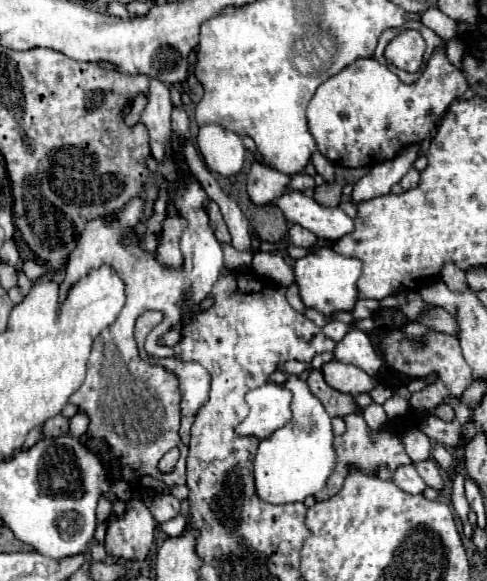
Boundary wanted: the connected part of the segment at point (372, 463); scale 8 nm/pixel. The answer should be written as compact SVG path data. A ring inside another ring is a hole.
M352 413L352 415L346 415L344 417L346 421L346 433L336 437L334 441L334 447L336 447L336 453L338 453L338 467L336 471L330 475L326 487L322 491L318 491L318 495L314 495L316 501L324 501L324 499L330 499L332 495L336 495L342 485L344 485L344 479L346 475L352 471L352 469L358 469L366 475L374 475L380 467L388 467L390 471L396 471L400 465L408 465L412 463L410 457L406 455L406 449L404 449L404 443L400 439L400 433L408 424L408 417L402 420L401 416L393 419L384 429L380 431L370 431L362 413Z

